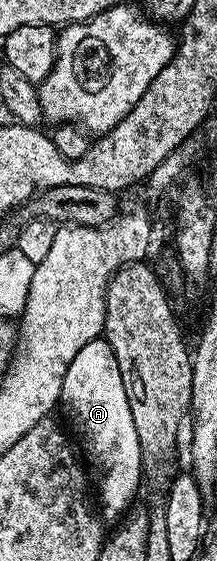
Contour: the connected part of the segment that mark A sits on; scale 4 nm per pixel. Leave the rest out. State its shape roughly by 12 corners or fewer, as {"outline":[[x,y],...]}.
{"outline":[[105,339],[77,351],[61,413],[115,517],[145,471]]}

